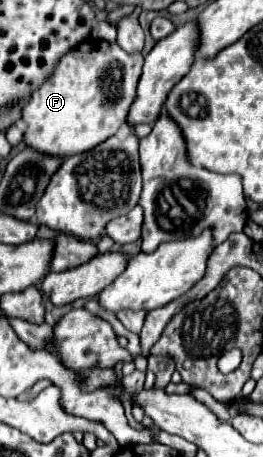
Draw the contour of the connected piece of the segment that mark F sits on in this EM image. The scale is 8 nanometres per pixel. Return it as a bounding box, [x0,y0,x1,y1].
[23,39,143,157]

